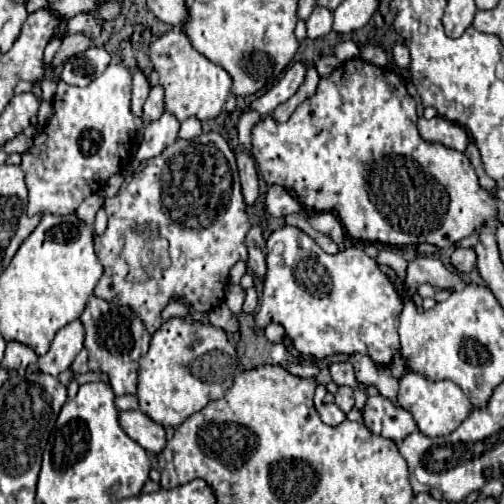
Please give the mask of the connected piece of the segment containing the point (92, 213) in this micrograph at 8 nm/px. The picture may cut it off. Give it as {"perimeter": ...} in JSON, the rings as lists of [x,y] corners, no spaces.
{"perimeter":[[[104,192],[92,194],[92,196],[88,196],[88,198],[78,206],[76,216],[78,216],[82,222],[86,222],[88,226],[92,226],[92,224],[94,224],[94,218],[96,218],[96,212],[98,212],[102,206],[104,206]]]}

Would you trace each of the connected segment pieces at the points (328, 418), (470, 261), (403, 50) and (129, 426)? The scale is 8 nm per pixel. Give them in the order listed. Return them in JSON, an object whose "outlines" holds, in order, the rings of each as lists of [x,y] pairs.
{"outlines":[[[[332,402],[332,404],[320,404],[318,406],[318,414],[320,414],[320,418],[322,418],[322,422],[324,424],[330,424],[330,426],[336,426],[336,424],[340,424],[344,418],[346,418],[346,414],[342,414],[342,410]]],[[[456,248],[454,254],[450,256],[450,264],[458,272],[466,274],[466,272],[474,270],[474,266],[476,266],[476,252],[472,248]]],[[[398,40],[394,50],[392,50],[392,62],[398,66],[398,68],[408,68],[410,66],[410,52],[408,48]]],[[[140,410],[120,412],[120,426],[134,442],[138,442],[148,452],[158,454],[166,446],[166,440],[168,440],[166,428],[156,424],[148,414],[144,414]]]]}

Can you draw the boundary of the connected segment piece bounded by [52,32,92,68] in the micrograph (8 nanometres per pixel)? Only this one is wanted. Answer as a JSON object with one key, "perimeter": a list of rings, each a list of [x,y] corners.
{"perimeter":[[[78,32],[78,34],[68,34],[68,36],[64,36],[64,38],[62,38],[62,46],[60,46],[60,50],[56,52],[52,66],[54,66],[54,68],[60,66],[66,58],[84,52],[88,46],[92,46],[92,40],[90,40],[88,34]]]}

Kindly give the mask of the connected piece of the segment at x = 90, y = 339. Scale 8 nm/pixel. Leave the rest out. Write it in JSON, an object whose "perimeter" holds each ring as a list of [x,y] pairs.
{"perimeter":[[[96,294],[90,296],[86,310],[80,316],[80,322],[84,324],[84,332],[86,332],[84,348],[88,352],[90,372],[104,372],[112,382],[116,396],[136,394],[138,360],[148,351],[151,340],[144,322],[130,308],[106,302]]]}

